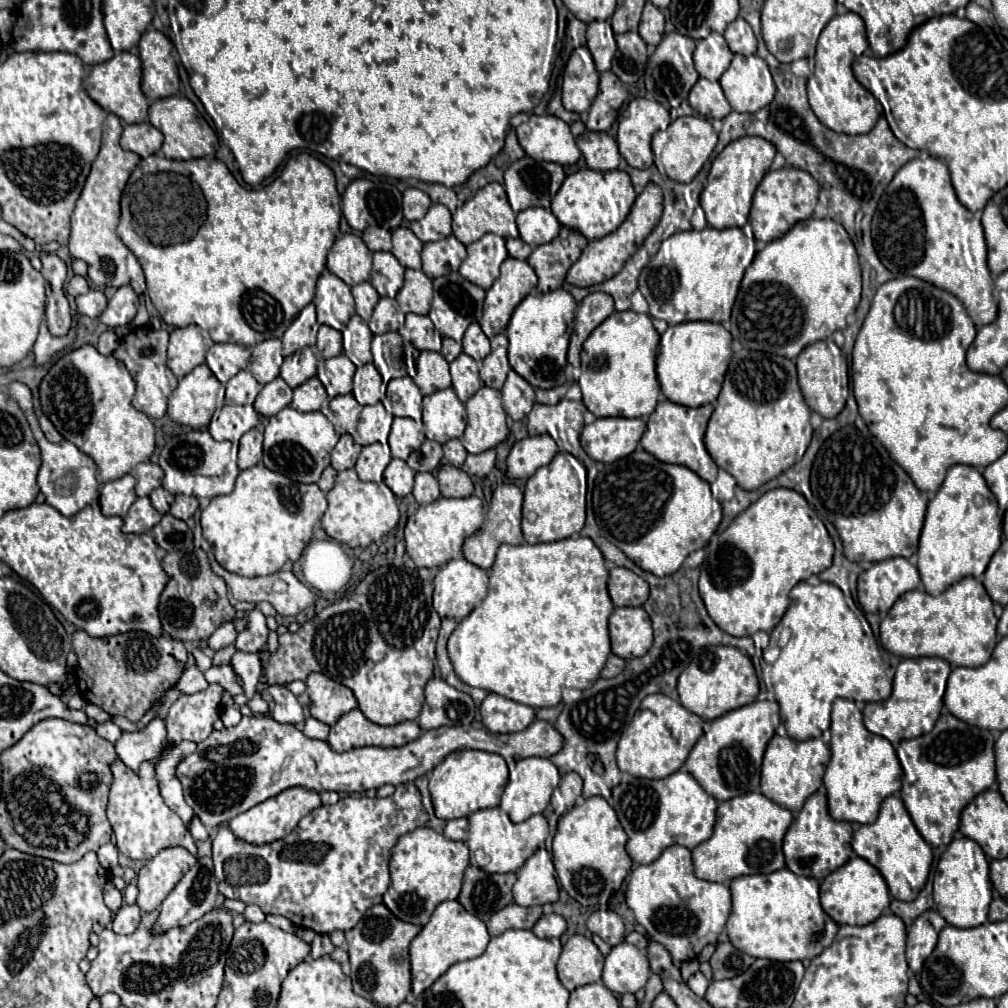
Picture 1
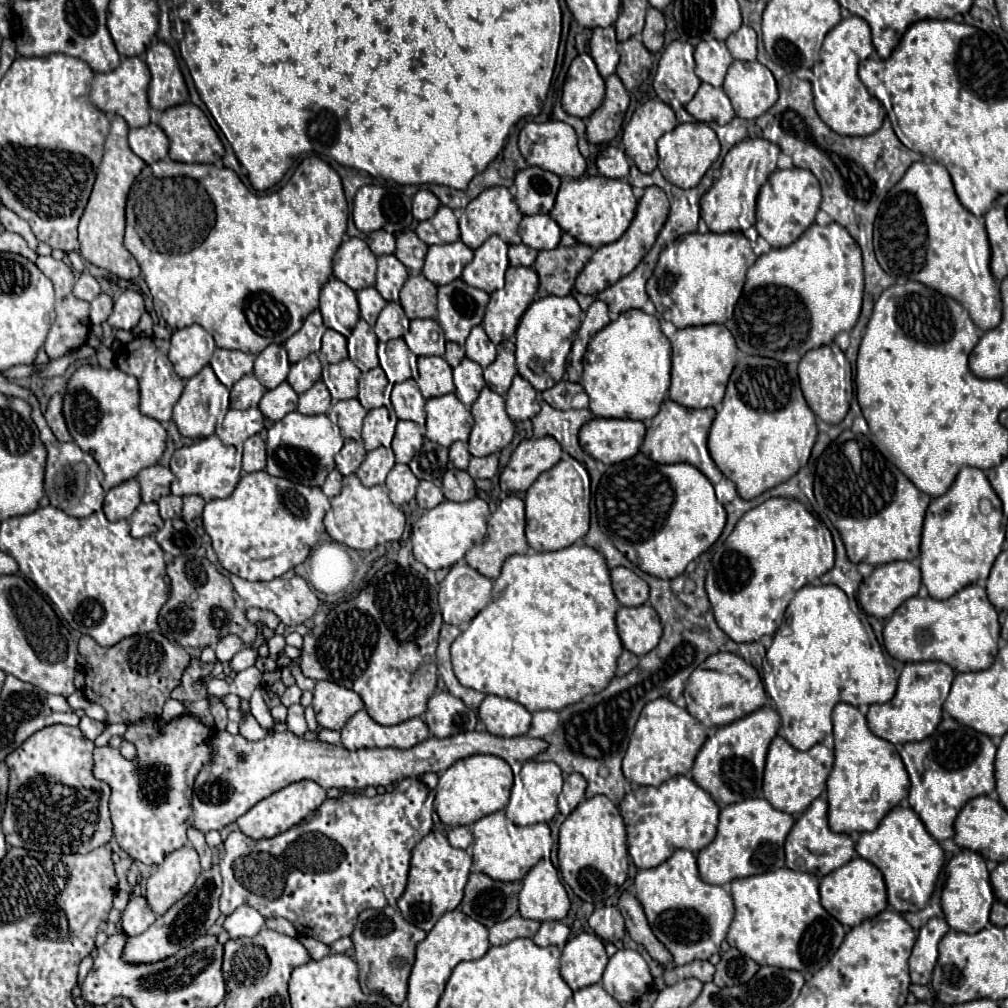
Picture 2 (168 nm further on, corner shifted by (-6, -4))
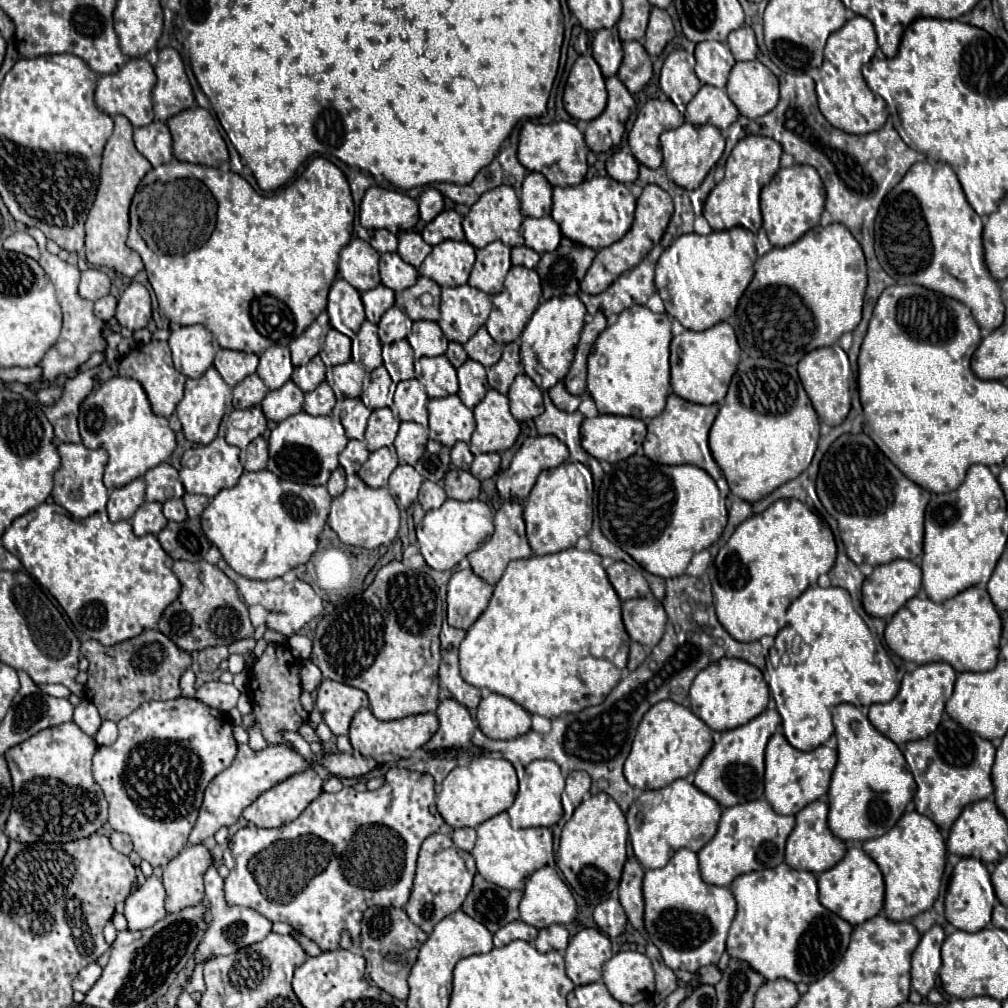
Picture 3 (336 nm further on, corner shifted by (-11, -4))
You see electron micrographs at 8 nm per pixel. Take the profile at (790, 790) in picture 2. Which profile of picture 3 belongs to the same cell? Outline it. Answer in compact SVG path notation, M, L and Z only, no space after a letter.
M780 731L774 733L766 747L766 777L764 777L766 791L764 793L766 793L768 803L780 815L796 815L808 803L820 799L828 791L834 765L836 765L834 749L820 745L818 749L804 753L804 751L794 749Z

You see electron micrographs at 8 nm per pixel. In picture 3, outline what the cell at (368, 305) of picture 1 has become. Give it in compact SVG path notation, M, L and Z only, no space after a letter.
M378 285L362 293L362 303L366 309L366 319L370 323L378 323L380 317L394 305L394 291L384 285Z

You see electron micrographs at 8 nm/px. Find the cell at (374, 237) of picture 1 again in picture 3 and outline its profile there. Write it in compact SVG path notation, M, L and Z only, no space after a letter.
M378 229L378 231L372 233L370 245L372 245L378 253L388 253L388 251L396 251L398 241L396 241L396 235L392 235L390 231L386 231L386 229Z

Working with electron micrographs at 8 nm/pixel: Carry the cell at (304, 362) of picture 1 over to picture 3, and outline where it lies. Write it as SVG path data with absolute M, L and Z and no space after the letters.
M316 355L312 357L306 365L300 365L294 369L292 381L304 391L314 391L322 381L324 381L324 373L326 373L326 365L322 363L322 359Z

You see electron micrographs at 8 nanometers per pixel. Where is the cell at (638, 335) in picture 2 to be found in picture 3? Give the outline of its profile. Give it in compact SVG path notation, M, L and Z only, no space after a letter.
M634 305L618 315L618 321L606 327L594 343L594 349L587 360L587 390L598 413L626 415L636 419L652 419L664 411L666 397L670 393L670 319L666 313L652 313L648 307Z

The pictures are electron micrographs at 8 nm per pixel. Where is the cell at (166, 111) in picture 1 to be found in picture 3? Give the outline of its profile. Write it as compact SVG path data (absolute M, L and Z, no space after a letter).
M194 107L180 111L168 119L168 129L174 141L174 157L178 161L220 167L228 161L226 143L216 127L214 117L202 109Z

